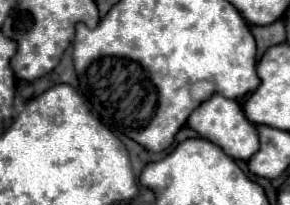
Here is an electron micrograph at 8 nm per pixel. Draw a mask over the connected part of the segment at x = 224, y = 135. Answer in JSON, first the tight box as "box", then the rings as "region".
{"box":[187,95,257,161],"region":[[[213,95],[211,99],[203,101],[187,119],[187,127],[197,131],[199,137],[219,145],[229,157],[233,159],[241,159],[247,161],[253,153],[257,153],[257,127],[245,117],[243,109],[239,107],[237,101],[221,97],[221,95]]]}

